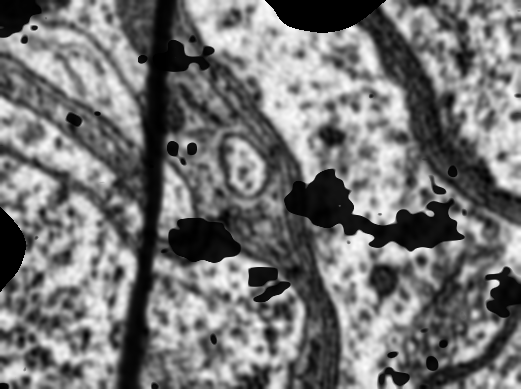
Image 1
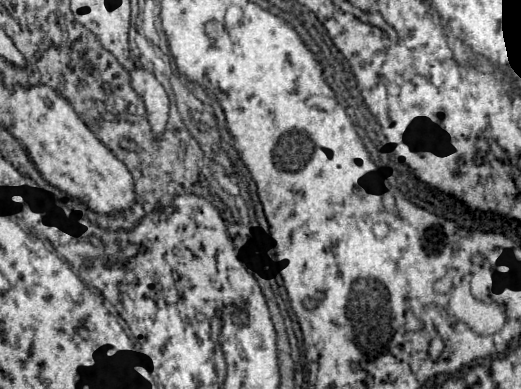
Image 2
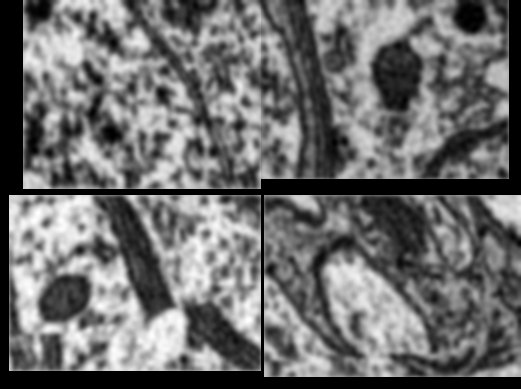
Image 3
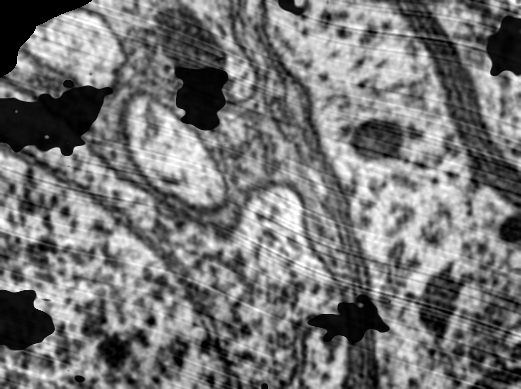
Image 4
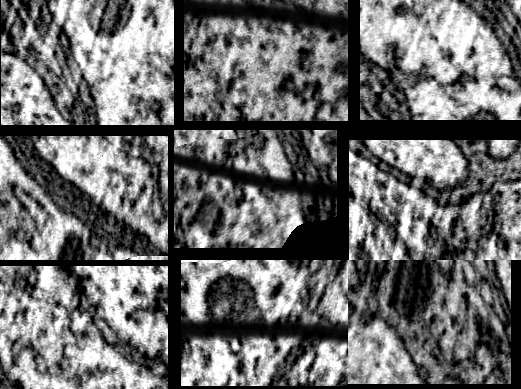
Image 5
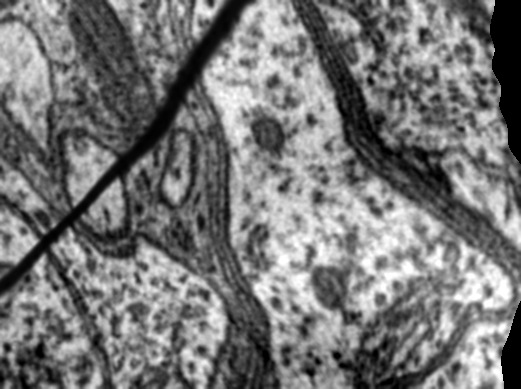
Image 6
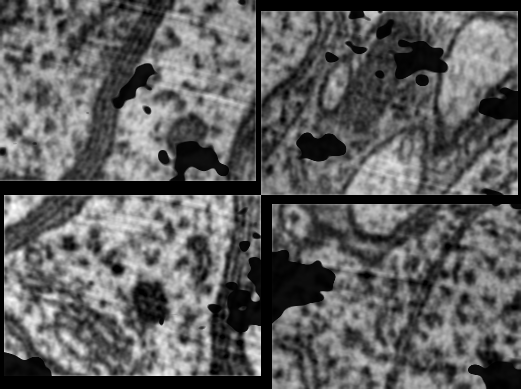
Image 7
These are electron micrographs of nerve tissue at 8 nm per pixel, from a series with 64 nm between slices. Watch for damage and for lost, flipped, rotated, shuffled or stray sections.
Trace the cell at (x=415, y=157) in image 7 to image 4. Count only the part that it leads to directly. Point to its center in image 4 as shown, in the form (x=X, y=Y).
(x=173, y=160)

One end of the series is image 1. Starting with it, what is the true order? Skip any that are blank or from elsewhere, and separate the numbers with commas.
1, 6, 7, 4, 3, 2, 5

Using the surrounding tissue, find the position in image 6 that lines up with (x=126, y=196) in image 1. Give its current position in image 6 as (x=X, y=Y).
(x=46, y=209)

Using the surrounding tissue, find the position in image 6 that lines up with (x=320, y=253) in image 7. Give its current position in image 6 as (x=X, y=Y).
(x=147, y=235)

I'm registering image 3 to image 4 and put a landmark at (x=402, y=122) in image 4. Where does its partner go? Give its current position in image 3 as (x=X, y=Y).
(x=92, y=279)

